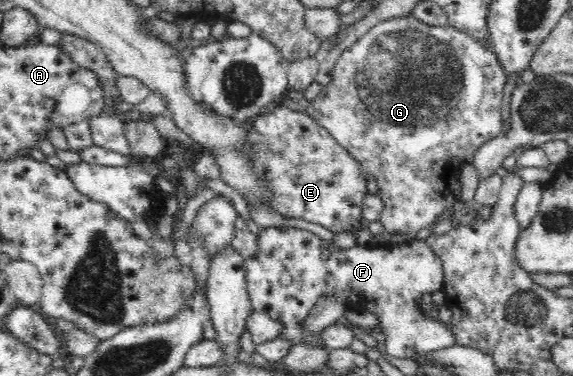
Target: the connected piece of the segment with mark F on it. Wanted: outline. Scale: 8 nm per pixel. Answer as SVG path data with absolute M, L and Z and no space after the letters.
M267 227L257 235L256 252L242 259L244 283L253 310L265 312L271 319L280 321L283 326L301 325L305 318L318 305L320 300L334 300L344 306L353 299L363 301L363 309L373 313L385 335L387 353L398 358L414 358L419 352L430 352L455 344L452 333L434 314L425 315L420 304L424 293L441 292L444 286L444 273L440 259L431 248L420 240L403 242L397 246L360 246L358 243L348 248L339 248L335 241L321 239L319 235L299 229L299 227Z

